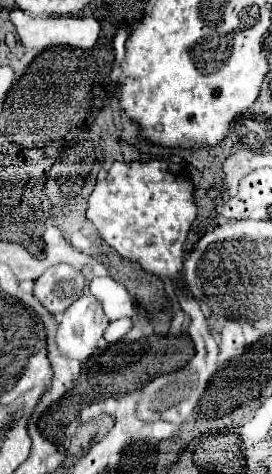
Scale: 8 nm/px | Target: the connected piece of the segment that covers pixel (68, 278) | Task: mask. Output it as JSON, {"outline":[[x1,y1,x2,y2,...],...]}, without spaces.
{"outline":[[70,264,48,268,34,286,34,296,52,312,62,314,86,288,86,278]]}

